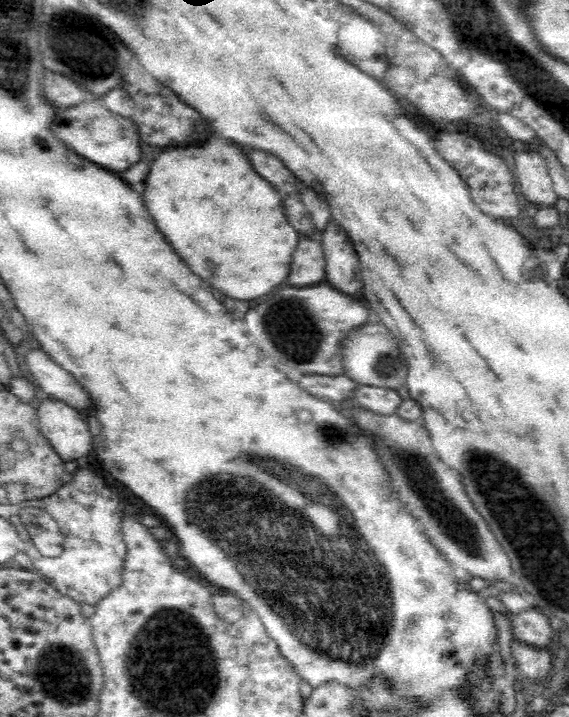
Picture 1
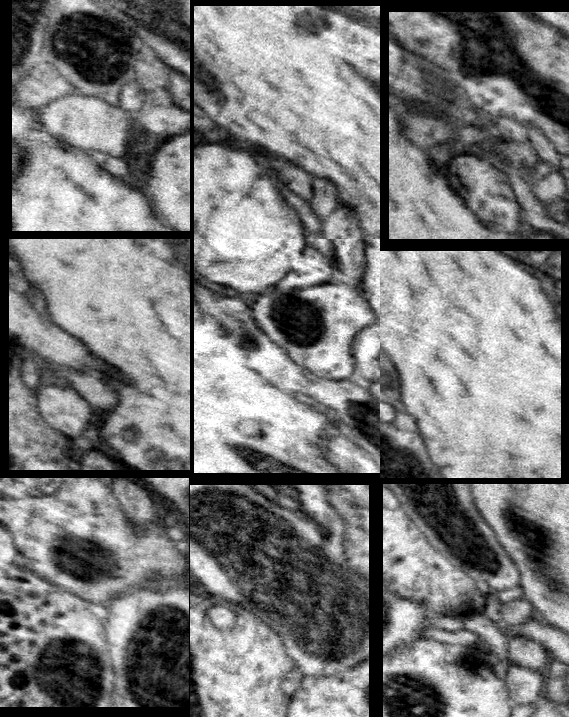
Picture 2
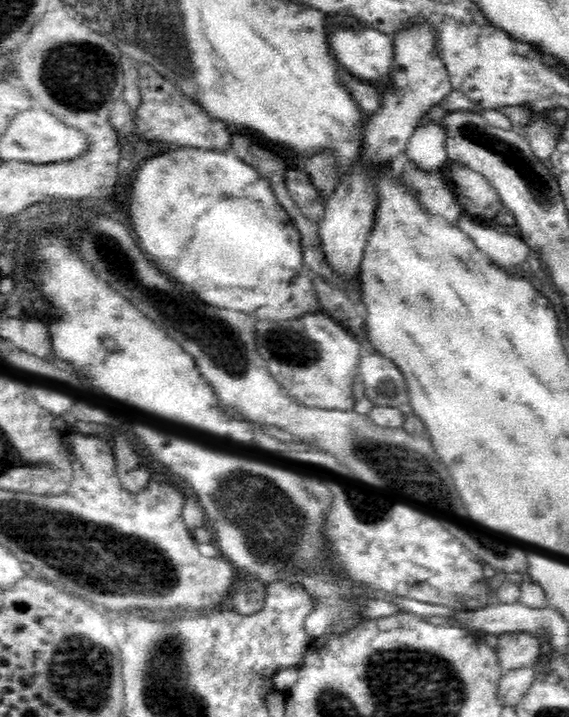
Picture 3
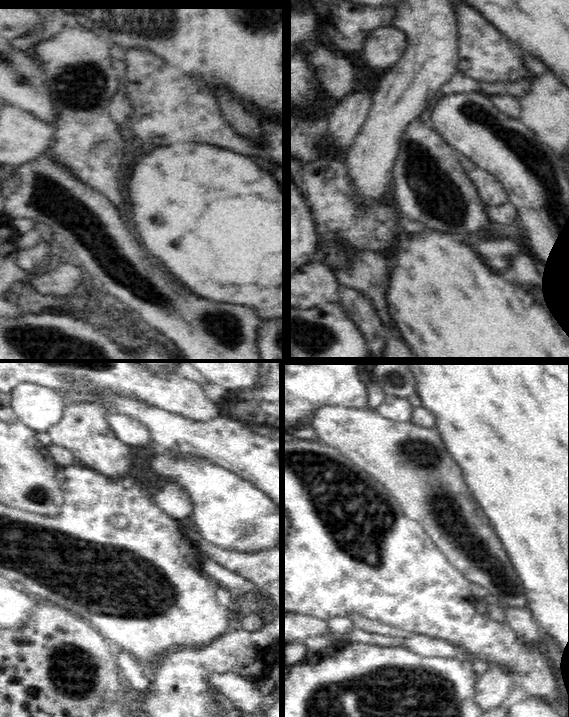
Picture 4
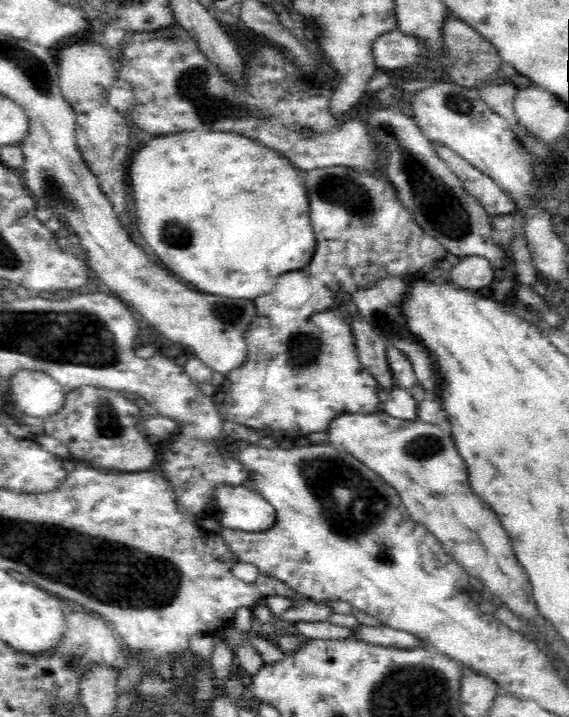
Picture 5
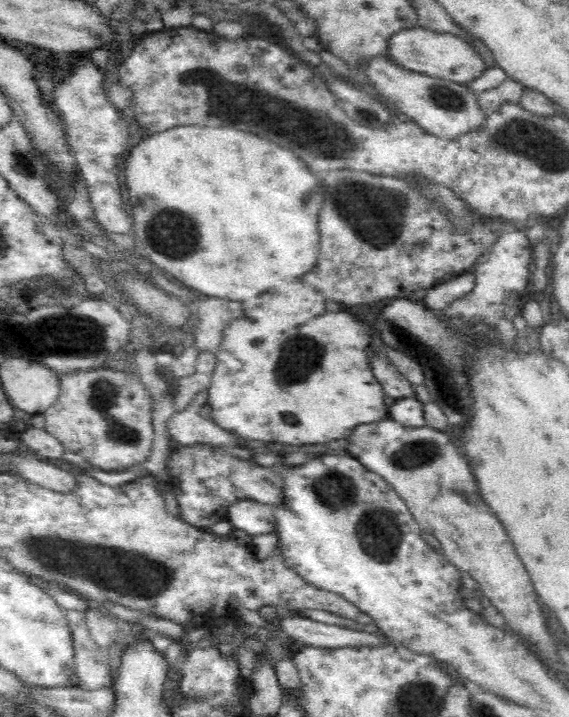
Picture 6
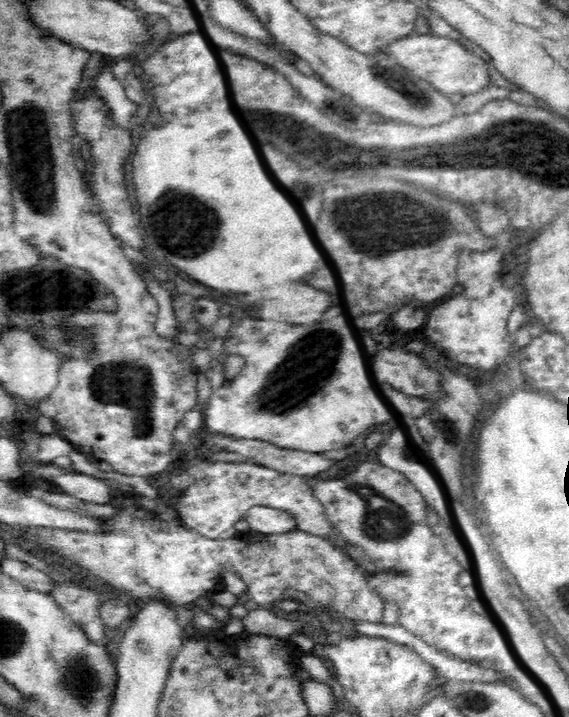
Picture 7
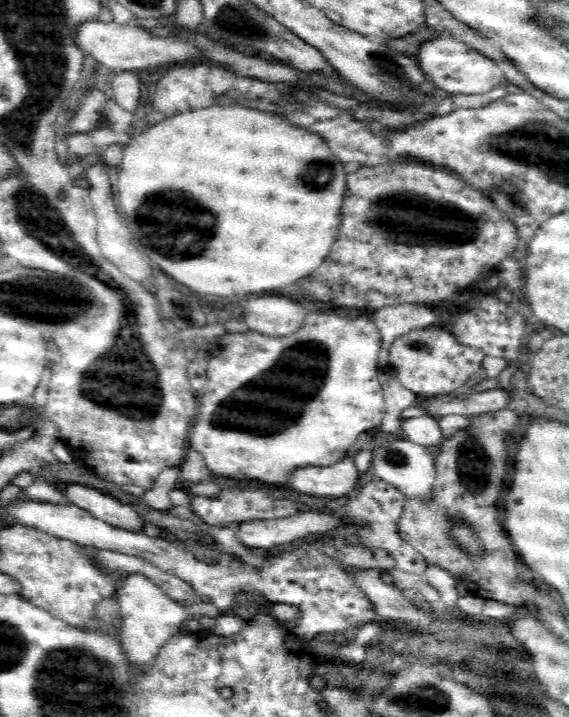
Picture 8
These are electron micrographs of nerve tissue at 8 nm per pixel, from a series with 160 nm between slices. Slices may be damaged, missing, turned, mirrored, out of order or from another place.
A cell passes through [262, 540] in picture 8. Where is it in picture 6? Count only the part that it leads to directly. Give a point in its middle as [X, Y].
[254, 518]

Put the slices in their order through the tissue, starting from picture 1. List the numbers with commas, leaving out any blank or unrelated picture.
1, 2, 3, 4, 5, 6, 7, 8

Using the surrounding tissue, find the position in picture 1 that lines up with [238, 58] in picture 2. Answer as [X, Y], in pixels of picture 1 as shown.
[234, 53]

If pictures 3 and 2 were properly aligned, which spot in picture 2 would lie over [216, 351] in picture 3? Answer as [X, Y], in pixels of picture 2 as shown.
[226, 326]

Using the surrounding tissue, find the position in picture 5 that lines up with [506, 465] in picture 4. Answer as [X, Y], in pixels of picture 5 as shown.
[507, 459]

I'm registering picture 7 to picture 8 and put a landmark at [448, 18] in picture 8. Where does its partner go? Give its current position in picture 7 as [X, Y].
[441, 22]

